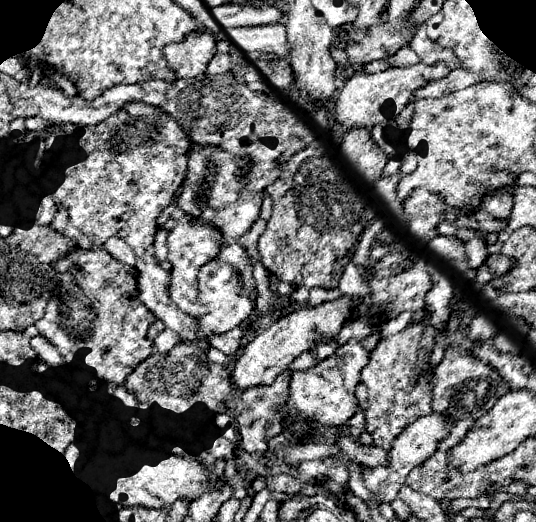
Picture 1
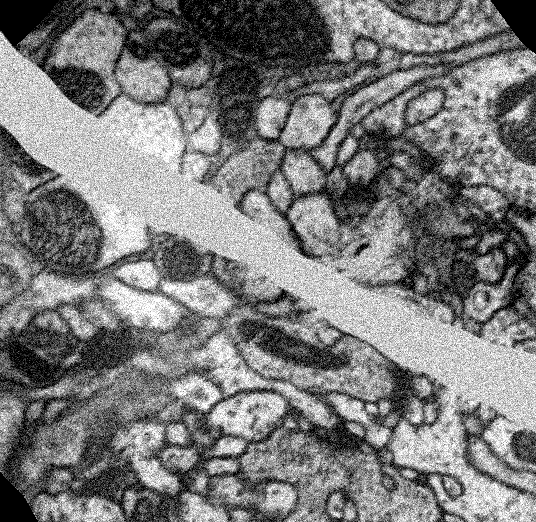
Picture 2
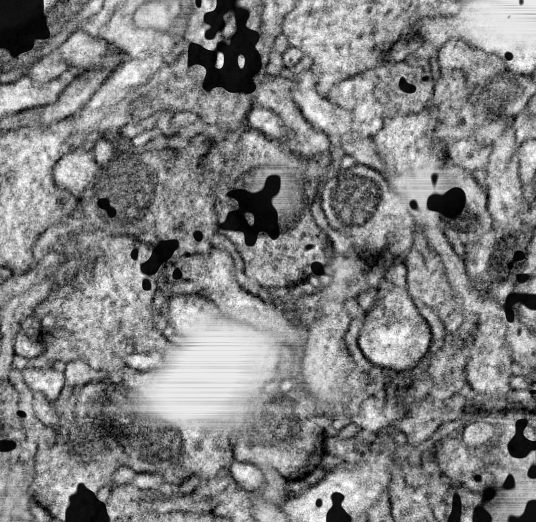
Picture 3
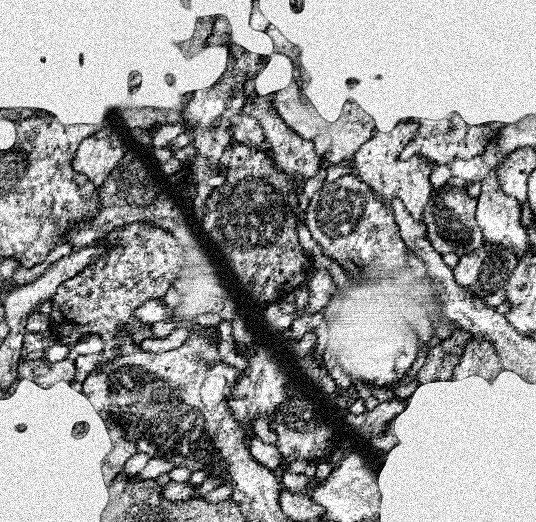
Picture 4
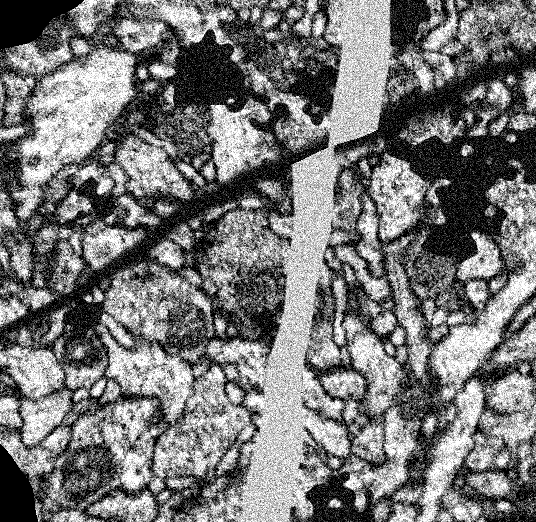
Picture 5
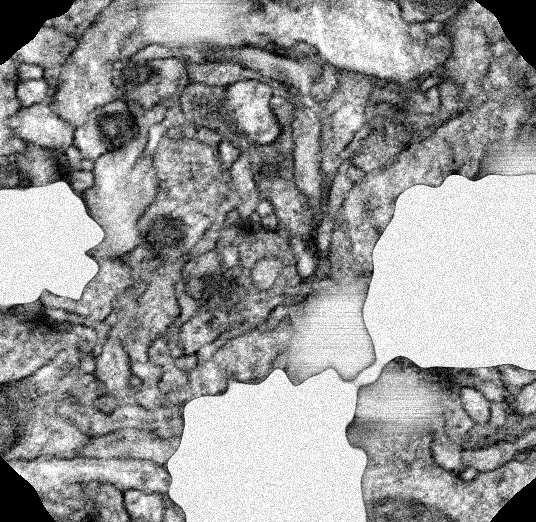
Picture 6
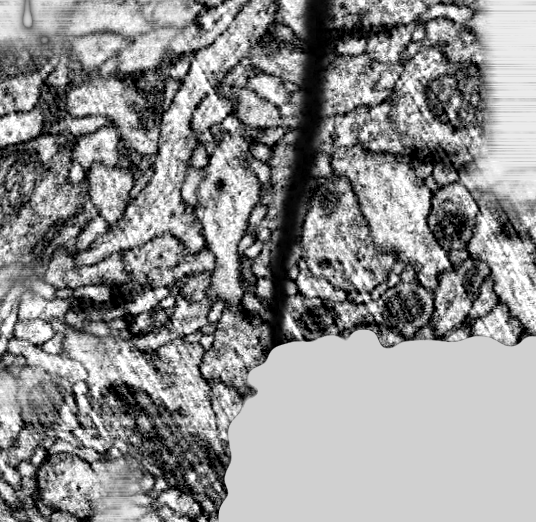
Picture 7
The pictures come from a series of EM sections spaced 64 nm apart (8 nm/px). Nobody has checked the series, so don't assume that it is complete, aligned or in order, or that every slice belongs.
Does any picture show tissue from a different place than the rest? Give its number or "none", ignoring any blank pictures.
2

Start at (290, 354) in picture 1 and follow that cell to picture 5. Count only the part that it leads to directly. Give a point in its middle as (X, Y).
(151, 173)

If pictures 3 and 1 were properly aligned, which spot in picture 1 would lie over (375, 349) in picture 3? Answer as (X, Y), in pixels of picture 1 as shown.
(301, 389)

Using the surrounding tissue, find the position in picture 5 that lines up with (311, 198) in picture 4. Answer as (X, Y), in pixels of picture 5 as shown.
(218, 328)

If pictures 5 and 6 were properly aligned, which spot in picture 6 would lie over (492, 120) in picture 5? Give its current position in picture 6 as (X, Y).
(449, 430)

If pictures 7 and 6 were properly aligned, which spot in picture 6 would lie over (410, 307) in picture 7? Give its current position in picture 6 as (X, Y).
(201, 105)

